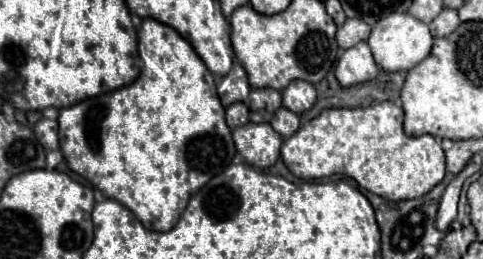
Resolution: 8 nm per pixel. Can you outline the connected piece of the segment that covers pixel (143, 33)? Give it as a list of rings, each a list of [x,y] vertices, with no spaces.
[[[144,19],[138,29],[138,49],[142,71],[134,83],[60,111],[60,151],[74,173],[88,179],[106,193],[108,199],[128,207],[146,229],[170,231],[178,223],[190,197],[232,163],[236,147],[232,131],[224,121],[224,107],[216,93],[214,75],[192,45],[170,25]]]

